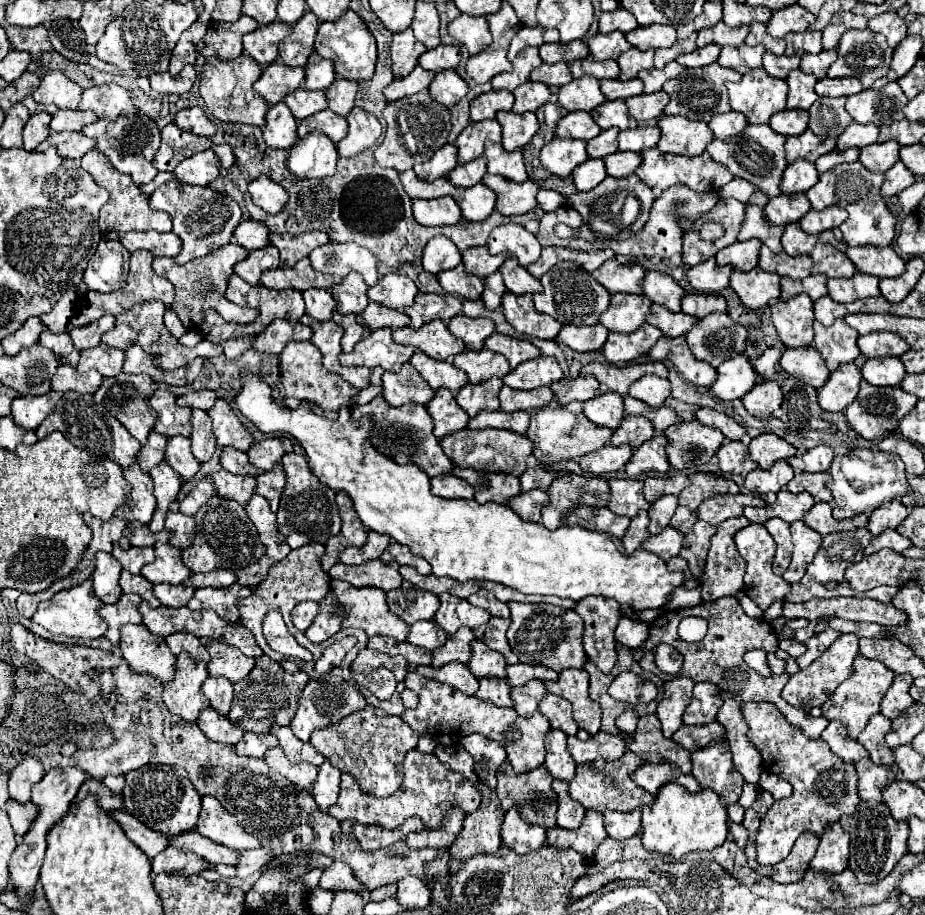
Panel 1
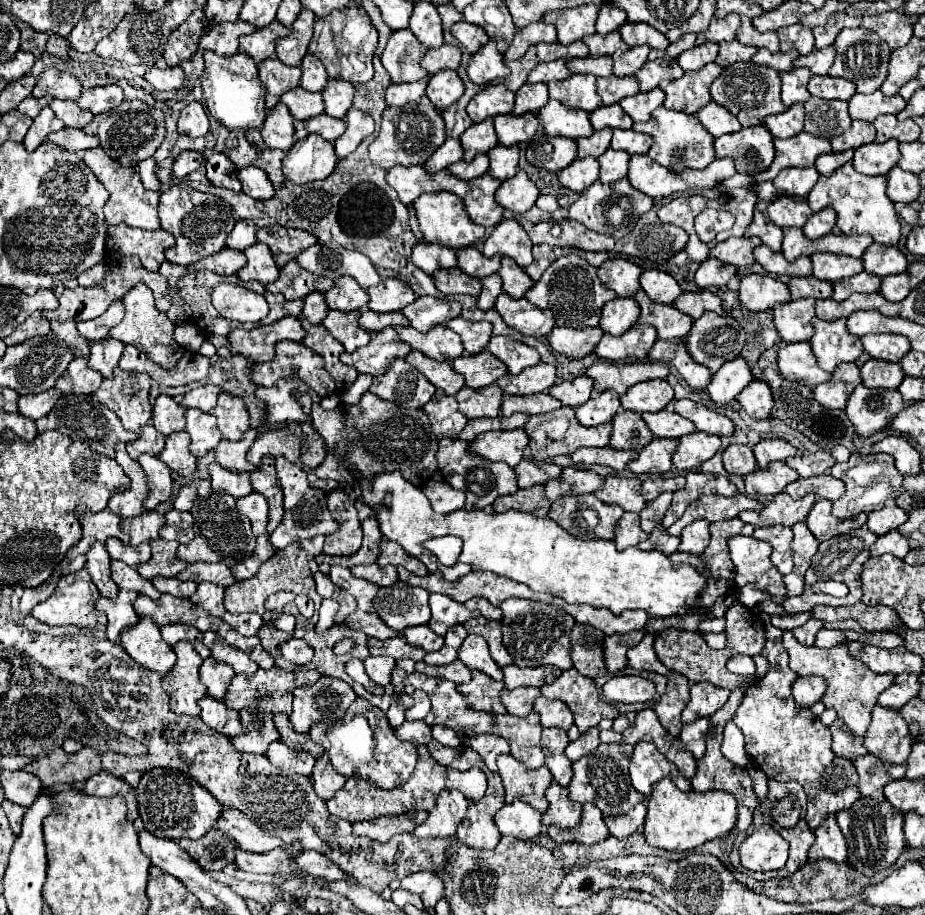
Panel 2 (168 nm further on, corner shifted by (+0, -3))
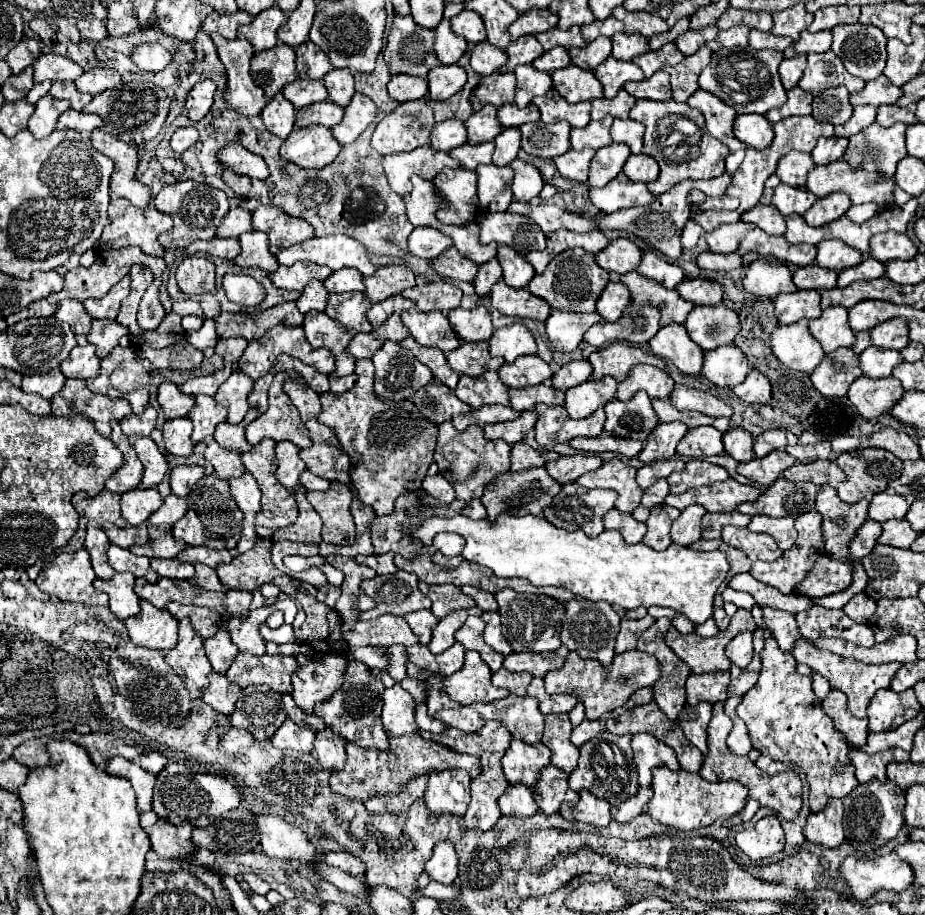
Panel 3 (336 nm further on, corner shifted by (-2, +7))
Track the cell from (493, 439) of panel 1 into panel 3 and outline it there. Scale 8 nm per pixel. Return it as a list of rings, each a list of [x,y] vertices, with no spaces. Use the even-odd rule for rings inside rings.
[[[523,411],[515,421],[509,423],[493,423],[493,425],[485,425],[485,439],[489,441],[507,441],[509,445],[521,443],[525,439],[525,435],[535,427],[537,421],[537,413],[535,411]]]

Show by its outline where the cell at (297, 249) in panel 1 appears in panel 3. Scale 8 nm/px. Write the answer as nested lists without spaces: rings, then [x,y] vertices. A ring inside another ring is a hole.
[[[261,205],[253,211],[253,227],[255,231],[269,235],[269,249],[273,255],[289,245],[313,237],[313,227],[307,221],[291,217],[273,205]]]

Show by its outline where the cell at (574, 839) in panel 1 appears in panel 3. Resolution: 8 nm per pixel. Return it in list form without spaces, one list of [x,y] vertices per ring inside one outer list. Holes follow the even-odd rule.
[[[581,791],[579,797],[581,799],[573,809],[559,809],[563,819],[583,821],[583,823],[591,823],[595,827],[607,827],[611,823],[609,803],[605,799],[599,799],[589,791]]]

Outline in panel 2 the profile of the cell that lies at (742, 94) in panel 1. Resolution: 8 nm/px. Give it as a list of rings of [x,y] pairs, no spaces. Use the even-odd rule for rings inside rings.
[[[743,61],[743,63],[733,63],[731,67],[725,67],[723,73],[711,83],[709,87],[711,97],[715,103],[731,111],[741,127],[751,127],[751,125],[761,125],[765,117],[783,113],[787,107],[781,101],[781,77],[775,69],[771,67],[759,67],[753,61]]]

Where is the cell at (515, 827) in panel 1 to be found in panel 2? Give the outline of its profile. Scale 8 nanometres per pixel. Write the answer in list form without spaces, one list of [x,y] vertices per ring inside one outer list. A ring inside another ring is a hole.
[[[519,799],[497,811],[495,825],[501,835],[513,835],[517,839],[535,839],[543,831],[541,813]]]

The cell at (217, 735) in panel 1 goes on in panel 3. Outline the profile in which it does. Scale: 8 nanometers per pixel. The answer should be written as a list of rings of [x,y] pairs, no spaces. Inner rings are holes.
[[[213,671],[213,673],[209,673],[209,687],[203,691],[203,701],[207,705],[211,705],[217,713],[223,713],[229,717],[235,709],[239,691],[241,689],[237,689],[237,685],[229,683],[225,675],[219,675]]]

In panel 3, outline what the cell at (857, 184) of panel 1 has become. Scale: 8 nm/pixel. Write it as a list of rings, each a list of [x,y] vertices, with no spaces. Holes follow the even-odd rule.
[[[843,159],[839,161],[833,161],[829,165],[821,165],[821,167],[815,167],[811,173],[809,173],[809,179],[807,179],[807,189],[815,195],[815,197],[827,197],[831,193],[845,193],[849,195],[851,203],[853,205],[861,205],[861,203],[877,203],[879,211],[877,213],[883,213],[885,209],[893,209],[897,207],[895,205],[895,199],[893,199],[893,191],[895,191],[895,181],[891,177],[883,177],[881,173],[867,173],[865,169],[853,169],[851,165],[845,165]]]

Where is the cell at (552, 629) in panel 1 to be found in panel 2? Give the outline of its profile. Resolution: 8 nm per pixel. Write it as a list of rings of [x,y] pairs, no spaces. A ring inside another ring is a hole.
[[[511,597],[499,605],[503,611],[503,645],[507,647],[509,655],[513,657],[513,663],[517,667],[539,667],[539,665],[557,665],[559,669],[571,669],[571,645],[569,645],[569,633],[575,625],[575,619],[567,615],[563,609],[541,603],[541,601],[527,601]]]

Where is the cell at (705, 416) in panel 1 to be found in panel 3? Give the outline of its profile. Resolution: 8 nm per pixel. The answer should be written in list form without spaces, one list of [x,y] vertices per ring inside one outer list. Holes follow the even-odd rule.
[[[675,385],[675,389],[669,395],[669,401],[679,411],[699,411],[699,413],[705,413],[715,419],[733,415],[733,409],[729,405],[725,405],[721,399],[713,397],[711,393],[683,387],[683,385]]]

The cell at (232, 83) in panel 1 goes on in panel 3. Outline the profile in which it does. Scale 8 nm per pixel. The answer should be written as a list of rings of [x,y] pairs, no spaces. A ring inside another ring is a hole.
[[[219,33],[211,35],[219,59],[225,65],[227,73],[227,89],[225,89],[225,103],[227,109],[233,109],[241,115],[259,115],[267,105],[263,89],[253,83],[251,77],[251,59],[255,55],[253,47],[245,39],[225,39]]]

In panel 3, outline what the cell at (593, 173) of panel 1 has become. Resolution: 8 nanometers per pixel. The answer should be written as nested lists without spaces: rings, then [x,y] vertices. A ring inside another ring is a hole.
[[[583,149],[583,151],[569,151],[561,157],[555,157],[555,167],[561,173],[561,177],[581,181],[585,183],[589,179],[589,165],[595,155],[595,149]]]

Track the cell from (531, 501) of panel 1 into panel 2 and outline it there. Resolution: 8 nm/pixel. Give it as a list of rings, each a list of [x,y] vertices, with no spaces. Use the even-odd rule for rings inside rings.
[[[533,485],[529,489],[517,489],[515,495],[501,495],[493,503],[493,513],[503,513],[509,509],[525,511],[535,517],[545,517],[551,507],[551,501],[545,497],[543,485]]]

